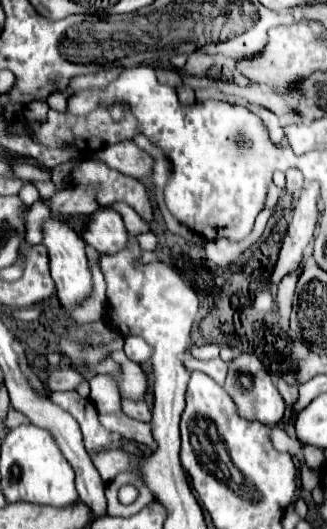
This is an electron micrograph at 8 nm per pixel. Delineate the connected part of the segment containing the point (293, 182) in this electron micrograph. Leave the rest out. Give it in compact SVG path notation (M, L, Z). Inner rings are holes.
M290 168L285 173L286 190L293 195L293 207L295 207L300 192L303 188L304 178L302 173L296 168Z

